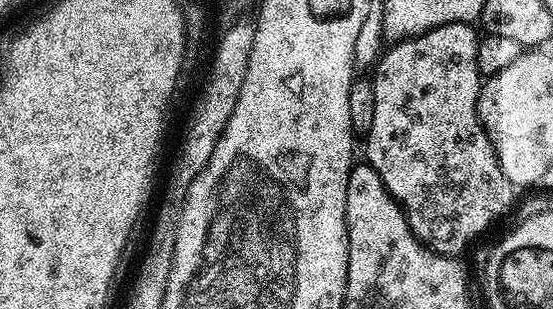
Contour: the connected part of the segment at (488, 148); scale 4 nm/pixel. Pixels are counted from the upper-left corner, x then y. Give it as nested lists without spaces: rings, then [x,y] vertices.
[[[448,23],[442,27],[437,27],[433,31],[426,31],[425,34],[411,39],[402,39],[394,42],[393,47],[384,52],[375,64],[372,72],[373,92],[375,93],[375,121],[371,121],[371,129],[367,136],[369,144],[365,147],[364,158],[370,167],[379,173],[386,189],[391,193],[391,197],[396,203],[401,205],[405,211],[405,216],[409,218],[409,224],[418,239],[422,240],[425,246],[437,251],[440,255],[460,256],[461,250],[468,245],[472,239],[477,239],[509,206],[513,203],[515,188],[509,178],[503,173],[503,169],[497,160],[495,149],[485,132],[485,126],[481,124],[481,119],[477,116],[477,102],[481,96],[481,84],[483,76],[477,67],[477,45],[479,42],[478,32],[473,32],[474,28],[468,23]]]

